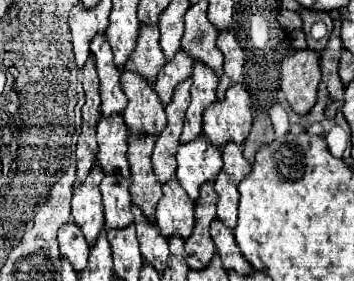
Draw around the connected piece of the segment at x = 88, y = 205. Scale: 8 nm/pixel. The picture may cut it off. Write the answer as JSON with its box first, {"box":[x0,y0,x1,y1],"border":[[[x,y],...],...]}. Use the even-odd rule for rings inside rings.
{"box":[71,165,103,247],"border":[[[95,165],[91,169],[91,173],[87,175],[85,183],[75,185],[73,189],[73,199],[71,199],[71,217],[73,221],[81,227],[85,241],[93,247],[103,225],[103,209],[101,209],[101,179],[103,179],[103,171],[99,165]]]}

